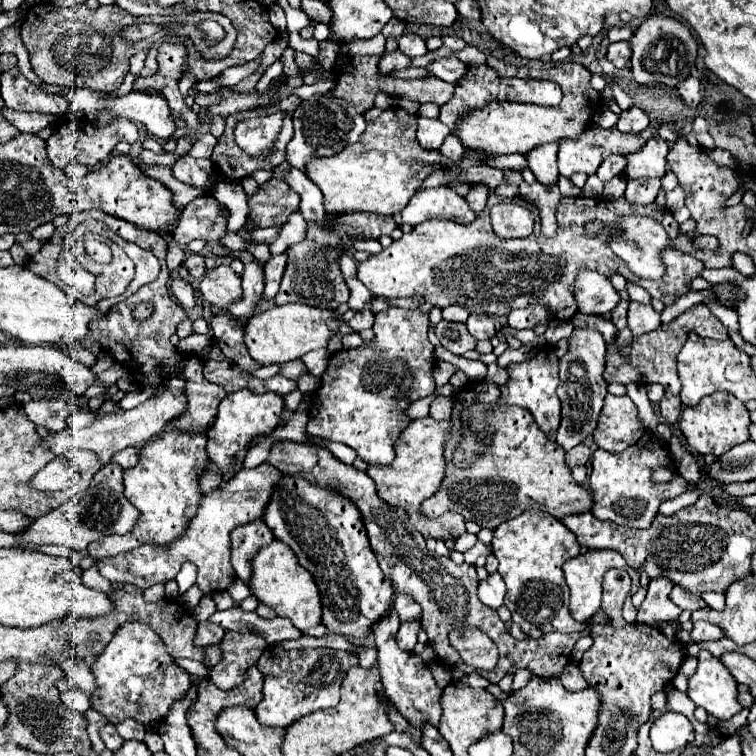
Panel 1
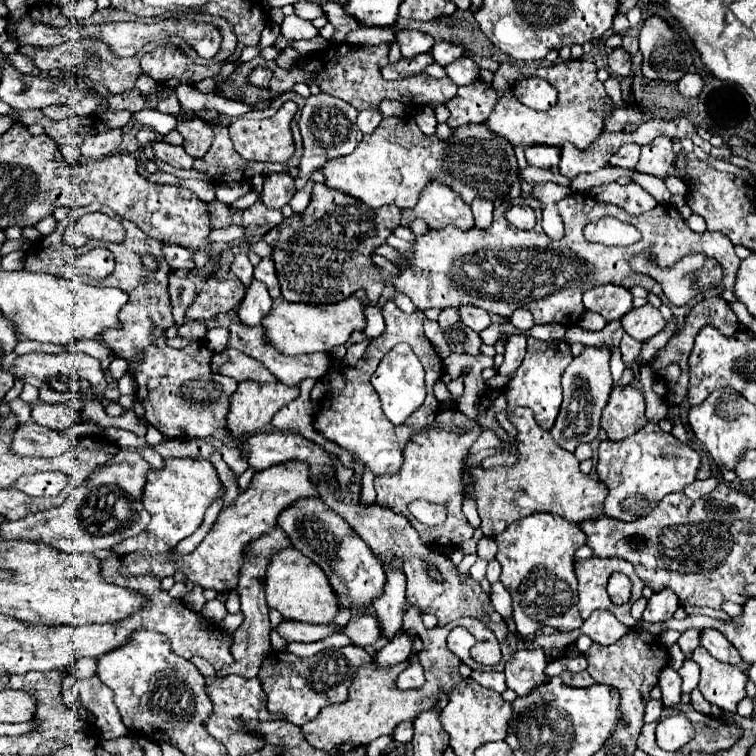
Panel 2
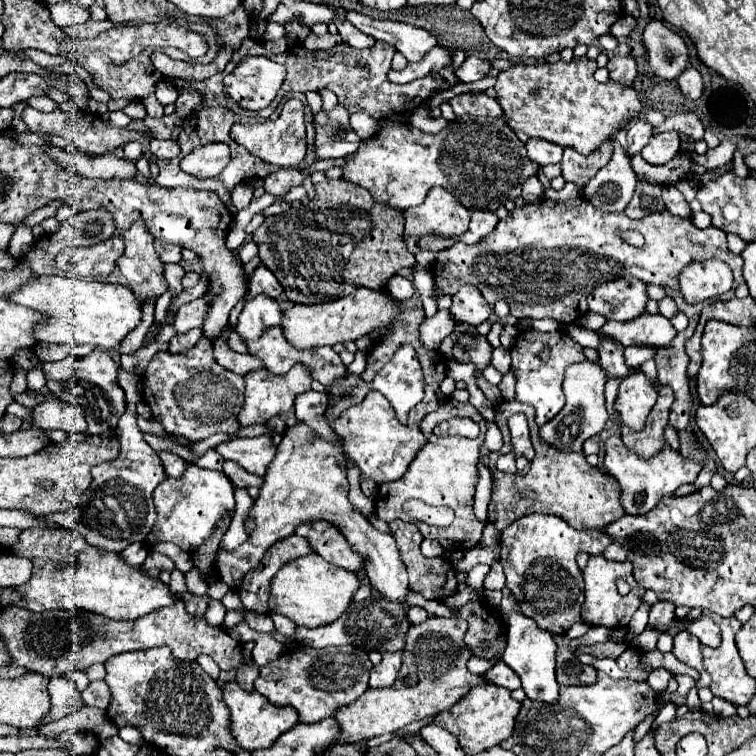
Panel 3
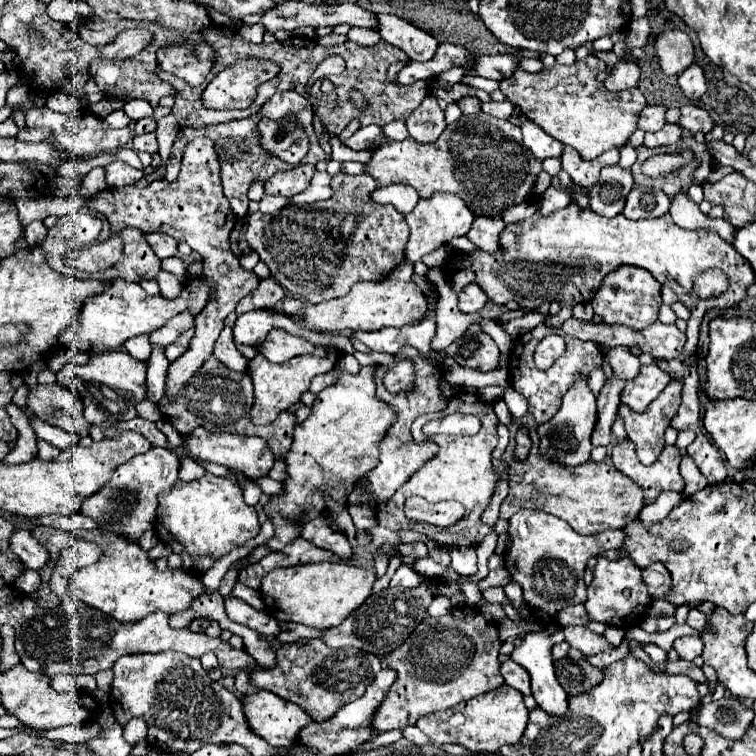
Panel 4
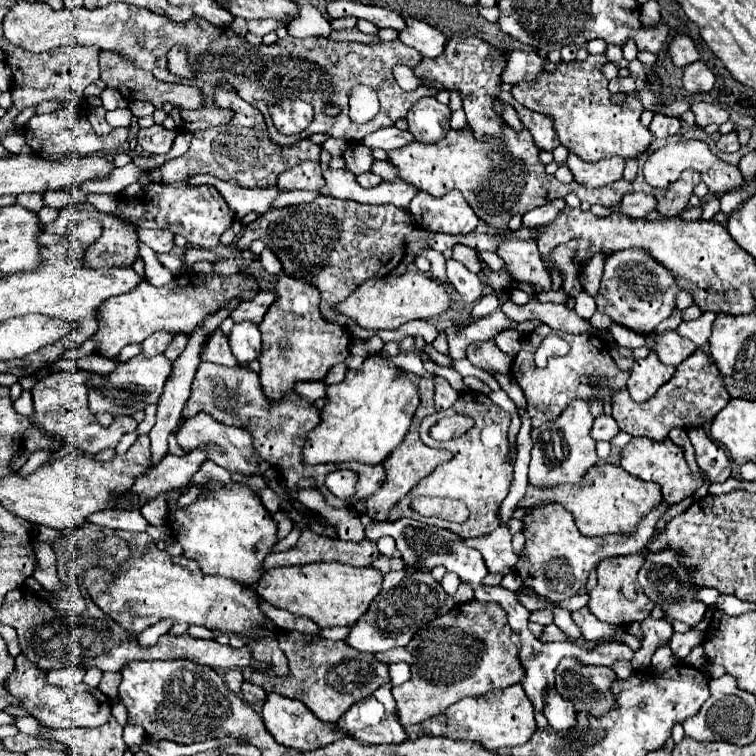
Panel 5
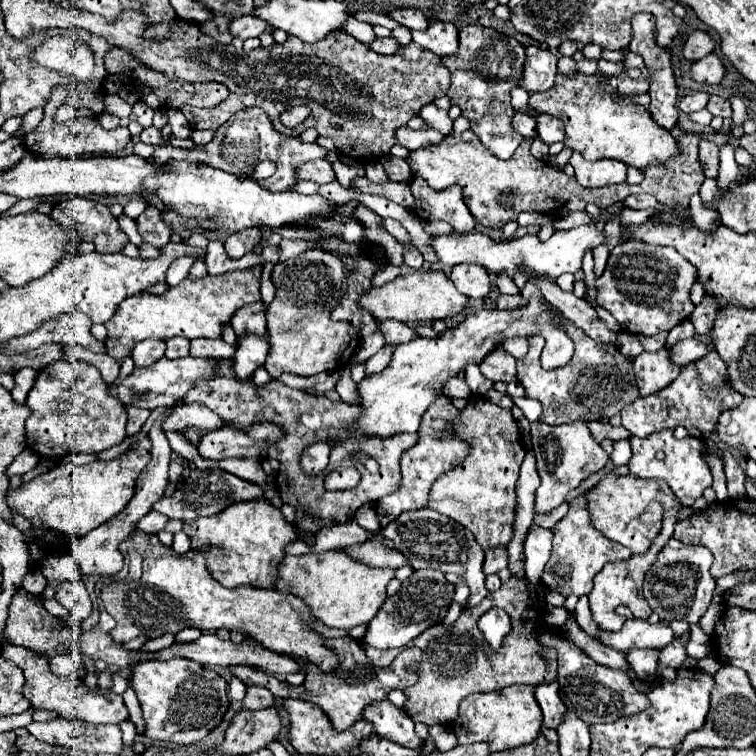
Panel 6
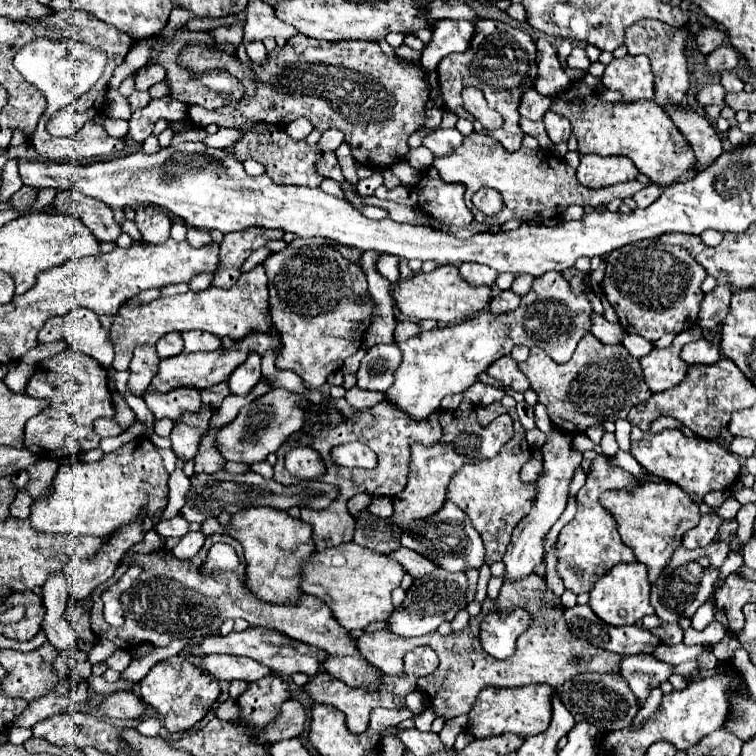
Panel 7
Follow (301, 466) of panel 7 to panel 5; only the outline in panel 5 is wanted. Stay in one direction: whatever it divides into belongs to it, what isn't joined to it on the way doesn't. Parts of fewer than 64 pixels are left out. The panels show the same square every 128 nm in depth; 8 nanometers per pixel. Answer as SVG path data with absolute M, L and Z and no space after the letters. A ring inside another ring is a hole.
M550 334L536 350L536 366L538 368L546 368L548 364L548 358L554 358L554 356L566 356L566 352L570 350L570 346L556 334ZM370 356L358 370L348 370L342 384L328 386L330 402L322 408L322 422L308 434L304 462L382 462L396 444L404 440L412 426L412 416L420 406L418 382L422 376L400 372L390 358Z

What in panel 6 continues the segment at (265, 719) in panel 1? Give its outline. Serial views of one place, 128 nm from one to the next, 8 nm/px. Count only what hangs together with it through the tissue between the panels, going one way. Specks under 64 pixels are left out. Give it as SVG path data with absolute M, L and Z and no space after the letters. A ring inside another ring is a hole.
M346 636L346 638L336 638L336 640L324 640L328 644L328 648L338 650L338 656L342 658L340 668L336 670L336 674L324 674L320 672L320 668L316 668L310 662L304 662L304 674L306 680L302 686L290 686L284 680L276 680L276 676L262 672L260 668L254 666L230 666L230 674L232 676L240 676L240 680L250 686L250 684L260 684L260 686L268 686L270 692L274 696L280 698L302 698L308 702L314 702L316 706L320 706L328 718L332 720L336 730L348 730L354 722L358 722L362 718L362 712L366 706L378 702L378 700L386 700L388 692L394 688L408 688L414 685L419 678L419 666L422 662L423 651L417 647L406 648L396 656L394 666L388 668L378 668L374 666L368 656L364 654L364 650L360 648L360 642ZM412 666L415 668L413 671L406 670L405 667Z

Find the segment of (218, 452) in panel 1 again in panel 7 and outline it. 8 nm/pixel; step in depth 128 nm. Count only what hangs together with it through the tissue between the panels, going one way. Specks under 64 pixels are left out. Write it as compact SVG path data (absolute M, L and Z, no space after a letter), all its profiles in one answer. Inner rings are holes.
M318 246L274 252L262 266L268 276L272 322L282 340L276 366L300 374L308 388L320 388L328 374L340 370L344 358L360 348L360 338L372 324L374 300L360 302L368 296L364 272L338 250Z

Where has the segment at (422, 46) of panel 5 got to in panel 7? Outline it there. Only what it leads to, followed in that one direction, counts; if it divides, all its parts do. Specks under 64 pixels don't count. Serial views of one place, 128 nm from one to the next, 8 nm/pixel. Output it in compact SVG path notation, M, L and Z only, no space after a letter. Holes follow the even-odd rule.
M438 20L436 22L434 38L430 44L426 44L426 50L420 62L424 70L424 80L428 82L432 90L438 88L436 72L438 62L452 52L466 52L474 34L476 34L474 22L468 22L468 20Z

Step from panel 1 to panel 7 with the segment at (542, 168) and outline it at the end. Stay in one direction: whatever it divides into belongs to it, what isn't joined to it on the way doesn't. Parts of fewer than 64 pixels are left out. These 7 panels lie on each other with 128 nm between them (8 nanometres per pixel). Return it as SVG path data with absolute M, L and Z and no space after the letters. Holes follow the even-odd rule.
M548 110L546 116L544 116L544 124L546 124L548 136L552 138L554 144L568 142L570 134L572 134L572 126L570 126L570 120L568 120L568 118L556 114L554 110Z

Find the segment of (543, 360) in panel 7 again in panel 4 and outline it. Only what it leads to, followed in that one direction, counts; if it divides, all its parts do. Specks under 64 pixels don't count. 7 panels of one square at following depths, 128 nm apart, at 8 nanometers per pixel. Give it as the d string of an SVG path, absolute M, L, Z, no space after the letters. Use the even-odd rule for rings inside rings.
M538 324L534 330L526 332L524 336L520 336L514 344L514 350L508 358L508 370L512 374L512 388L516 392L520 392L526 400L528 400L528 412L534 416L536 424L544 424L548 422L562 406L562 396L568 392L568 388L574 384L576 376L588 376L592 370L598 370L602 368L602 352L596 344L592 342L580 342L580 340L572 340L568 336L564 336L566 340L566 352L548 368L548 370L538 370L534 368L534 360L532 360L532 354L534 354L534 348L536 344L544 338L546 330L550 332L548 326L544 324Z

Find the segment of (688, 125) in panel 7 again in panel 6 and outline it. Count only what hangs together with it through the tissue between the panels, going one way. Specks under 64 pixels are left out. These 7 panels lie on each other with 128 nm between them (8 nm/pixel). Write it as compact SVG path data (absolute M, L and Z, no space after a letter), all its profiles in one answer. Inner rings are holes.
M700 140L700 152L698 152L700 164L704 168L704 174L708 178L718 176L718 146L710 140Z

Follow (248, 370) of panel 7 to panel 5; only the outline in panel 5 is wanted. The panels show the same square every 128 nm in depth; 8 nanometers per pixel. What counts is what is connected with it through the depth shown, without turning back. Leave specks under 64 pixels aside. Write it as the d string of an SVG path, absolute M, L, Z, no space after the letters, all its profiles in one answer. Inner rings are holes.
M248 322L234 324L228 340L238 364L248 364L252 360L258 360L262 354L262 340L256 324L248 324Z

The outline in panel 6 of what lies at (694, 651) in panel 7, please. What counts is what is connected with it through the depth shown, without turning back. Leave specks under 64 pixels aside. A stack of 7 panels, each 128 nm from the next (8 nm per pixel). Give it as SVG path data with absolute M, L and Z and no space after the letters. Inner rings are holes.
M632 650L626 652L628 662L632 664L634 672L638 674L638 678L642 680L650 680L650 676L656 676L656 666L658 666L658 658L660 658L660 650Z

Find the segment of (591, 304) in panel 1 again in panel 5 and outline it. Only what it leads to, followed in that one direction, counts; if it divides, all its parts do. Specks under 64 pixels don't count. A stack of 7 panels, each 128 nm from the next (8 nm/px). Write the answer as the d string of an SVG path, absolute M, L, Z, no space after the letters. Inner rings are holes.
M628 248L606 258L596 304L598 312L608 314L616 324L648 336L662 320L670 318L670 314L676 310L678 292L680 286L676 284L676 276L666 266L662 266L642 248Z

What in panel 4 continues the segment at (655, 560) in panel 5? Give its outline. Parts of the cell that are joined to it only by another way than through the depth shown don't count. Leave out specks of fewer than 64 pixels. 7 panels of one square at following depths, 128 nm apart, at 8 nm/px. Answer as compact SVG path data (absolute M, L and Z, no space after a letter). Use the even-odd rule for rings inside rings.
M654 562L642 570L642 582L646 584L652 598L666 598L672 588L672 574L662 562ZM690 608L686 624L688 624L688 626L692 626L692 628L696 628L696 630L704 630L704 624L706 624L706 616L704 616L700 610L696 610L696 608Z

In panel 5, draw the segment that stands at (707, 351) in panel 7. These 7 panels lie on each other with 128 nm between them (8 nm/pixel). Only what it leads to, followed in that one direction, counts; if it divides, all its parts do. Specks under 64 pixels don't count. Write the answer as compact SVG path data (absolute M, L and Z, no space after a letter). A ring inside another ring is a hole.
M674 330L660 334L654 344L654 352L658 354L658 358L664 364L672 364L672 366L678 366L682 360L692 356L694 350L696 350L696 344L688 338L682 338Z

